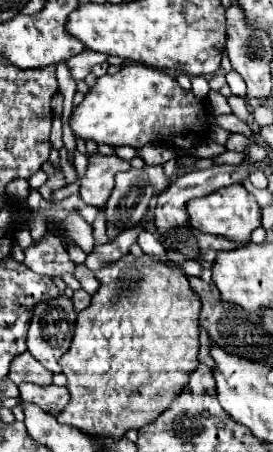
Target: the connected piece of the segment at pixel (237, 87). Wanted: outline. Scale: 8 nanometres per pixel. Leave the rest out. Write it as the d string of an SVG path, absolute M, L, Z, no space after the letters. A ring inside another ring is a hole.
M230 70L230 72L226 74L226 80L228 80L228 86L230 86L232 94L244 94L244 92L246 92L244 80L242 80L242 77L238 76L234 70Z

